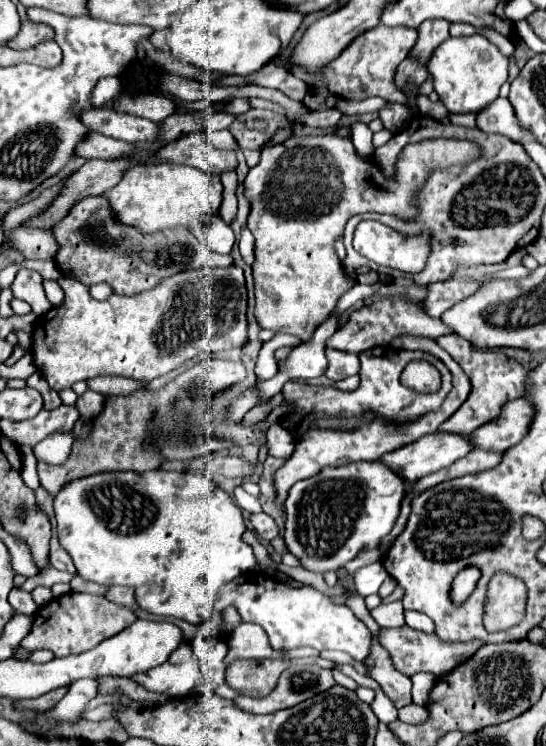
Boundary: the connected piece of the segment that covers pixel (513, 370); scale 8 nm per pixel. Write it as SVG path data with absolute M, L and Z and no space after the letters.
M439 336L435 340L443 350L447 350L451 354L451 358L455 358L459 362L459 366L467 372L467 376L471 378L471 394L465 400L465 404L449 418L441 424L441 432L457 432L457 434L469 434L475 432L477 428L481 428L487 422L495 422L499 418L499 408L507 402L507 400L515 400L515 398L523 398L527 394L527 368L523 366L521 360L509 358L503 352L493 350L477 350L473 348L467 340L463 340L461 336Z

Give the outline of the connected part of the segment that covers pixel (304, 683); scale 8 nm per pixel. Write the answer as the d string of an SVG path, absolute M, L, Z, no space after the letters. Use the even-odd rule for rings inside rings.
M289 666L287 670L283 670L277 688L269 696L265 698L237 696L233 698L233 702L237 708L247 710L251 714L271 714L277 710L291 708L319 692L325 692L331 686L335 686L331 670L323 670L319 666L307 666L303 670L297 670Z

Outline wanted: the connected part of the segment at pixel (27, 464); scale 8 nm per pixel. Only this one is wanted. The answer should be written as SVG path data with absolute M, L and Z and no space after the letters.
M17 446L19 454L23 454L23 480L29 488L37 490L39 488L39 478L37 478L37 460L33 454L33 448L27 446Z

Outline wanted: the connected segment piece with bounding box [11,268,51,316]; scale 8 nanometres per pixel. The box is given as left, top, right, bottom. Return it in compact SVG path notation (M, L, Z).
M25 268L19 270L11 290L13 290L15 298L25 300L37 316L43 316L51 310L51 302L47 300L45 290L43 290L43 278L41 278L41 274L37 274L33 270L25 270Z

